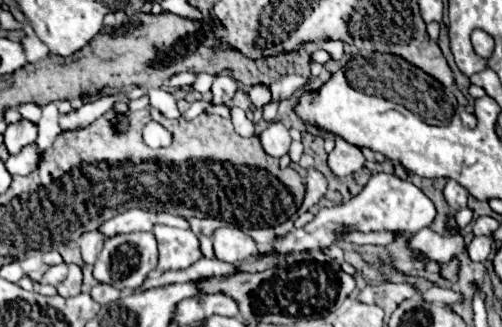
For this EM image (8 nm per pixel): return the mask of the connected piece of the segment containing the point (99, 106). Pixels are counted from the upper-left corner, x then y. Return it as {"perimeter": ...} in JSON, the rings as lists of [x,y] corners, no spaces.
{"perimeter":[[[118,95],[118,97],[104,97],[100,101],[82,105],[78,111],[72,111],[64,117],[60,117],[60,127],[64,131],[74,131],[74,129],[82,129],[88,127],[94,119],[98,119],[100,115],[104,115],[116,101],[128,101],[126,95]]]}

